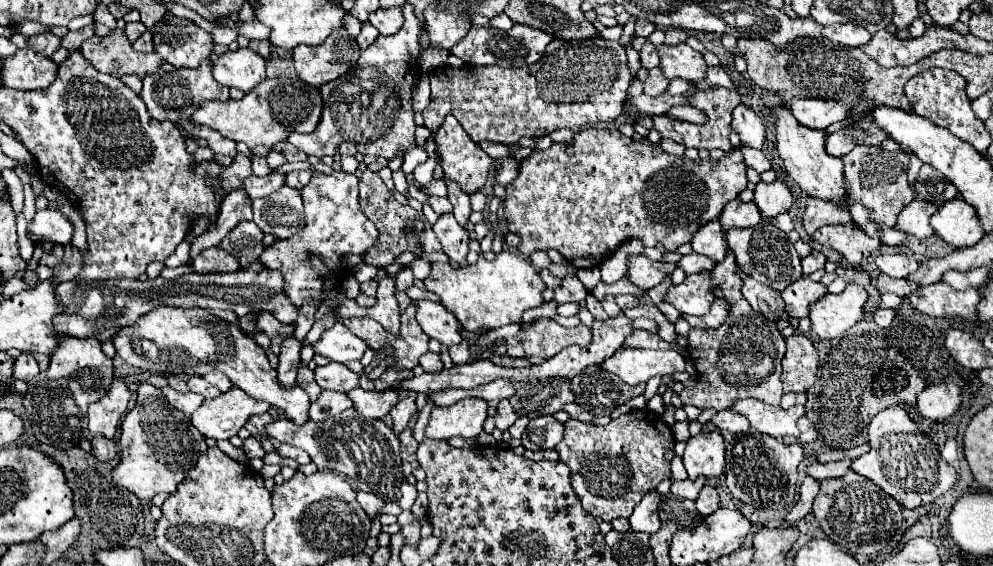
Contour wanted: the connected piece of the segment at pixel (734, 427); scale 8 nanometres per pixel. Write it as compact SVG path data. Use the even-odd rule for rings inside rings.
M718 411L714 417L712 417L714 425L718 429L726 429L726 431L732 431L732 433L742 433L742 431L748 431L748 419L740 413L734 413L734 411Z

